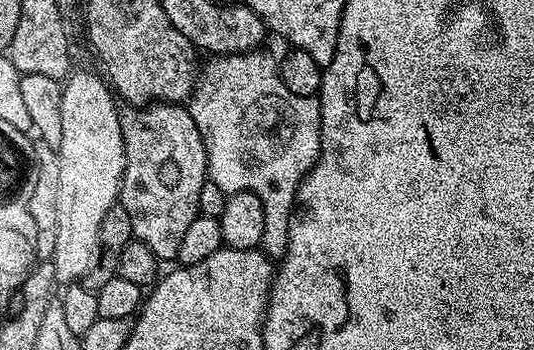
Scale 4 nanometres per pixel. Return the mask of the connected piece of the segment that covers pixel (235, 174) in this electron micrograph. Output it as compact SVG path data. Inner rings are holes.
M258 48L248 50L242 54L226 54L224 56L213 56L208 59L209 63L200 67L197 84L193 87L191 97L187 102L187 109L191 120L195 120L195 128L199 128L199 136L203 136L203 144L207 152L207 175L208 181L219 184L219 188L223 188L223 192L228 196L235 192L255 192L255 196L259 196L259 200L263 200L263 240L259 249L267 255L270 260L280 260L284 258L287 252L287 240L289 239L289 225L291 224L291 216L293 215L293 205L297 202L297 193L299 192L299 184L317 162L317 155L321 150L321 103L316 97L301 98L292 93L290 89L283 84L280 79L278 70L278 59L272 58L269 54L264 54L264 49Z

